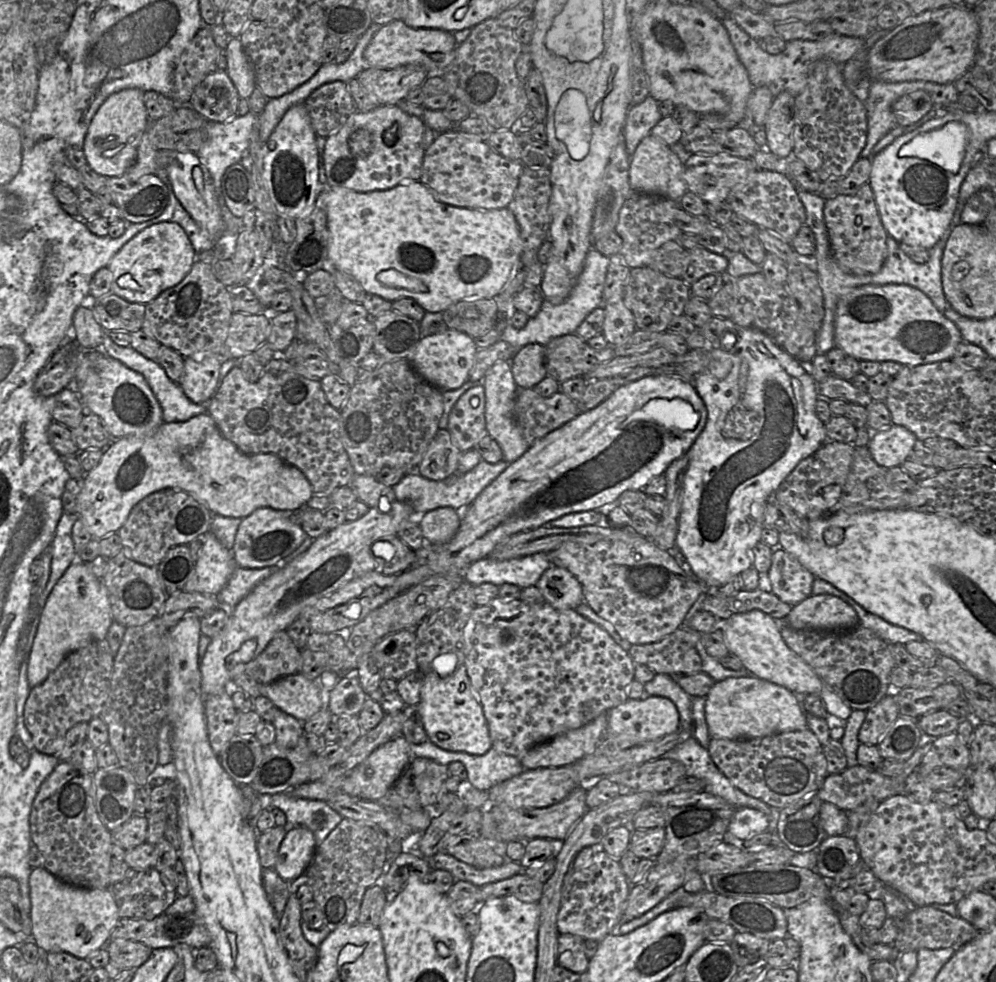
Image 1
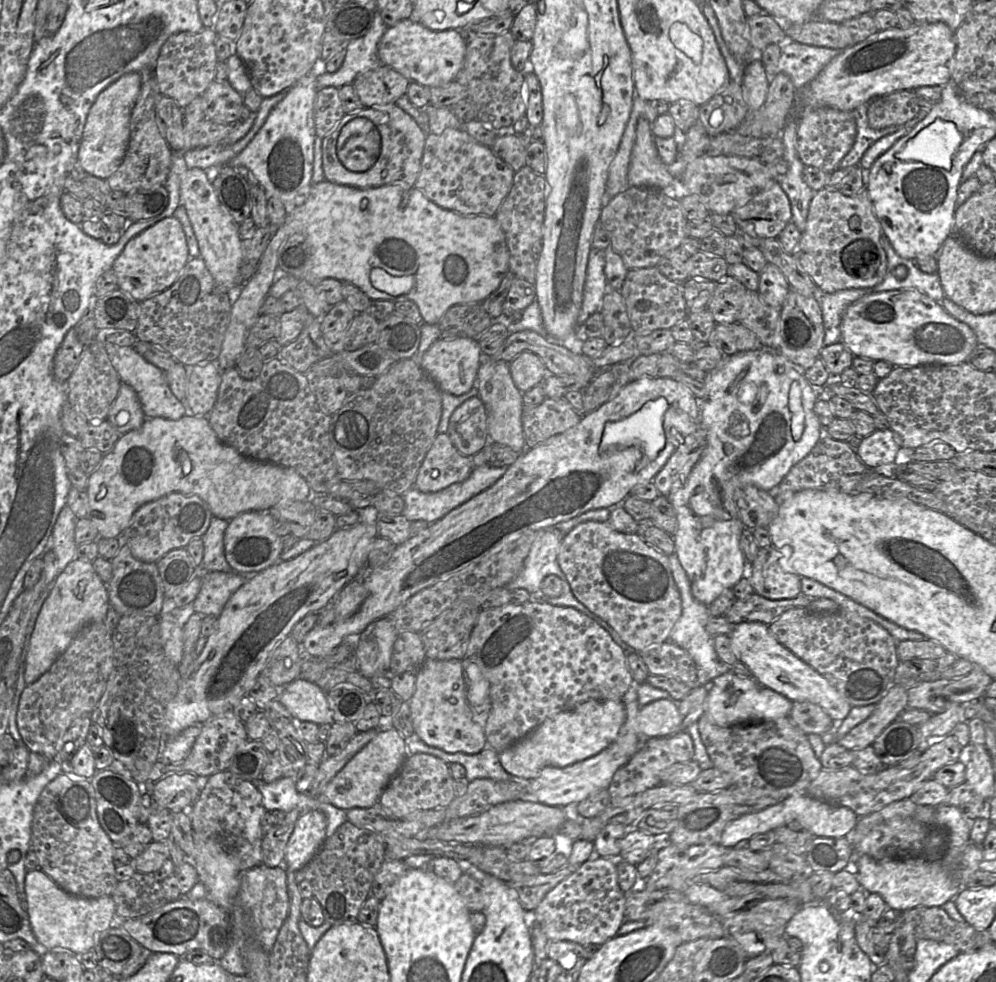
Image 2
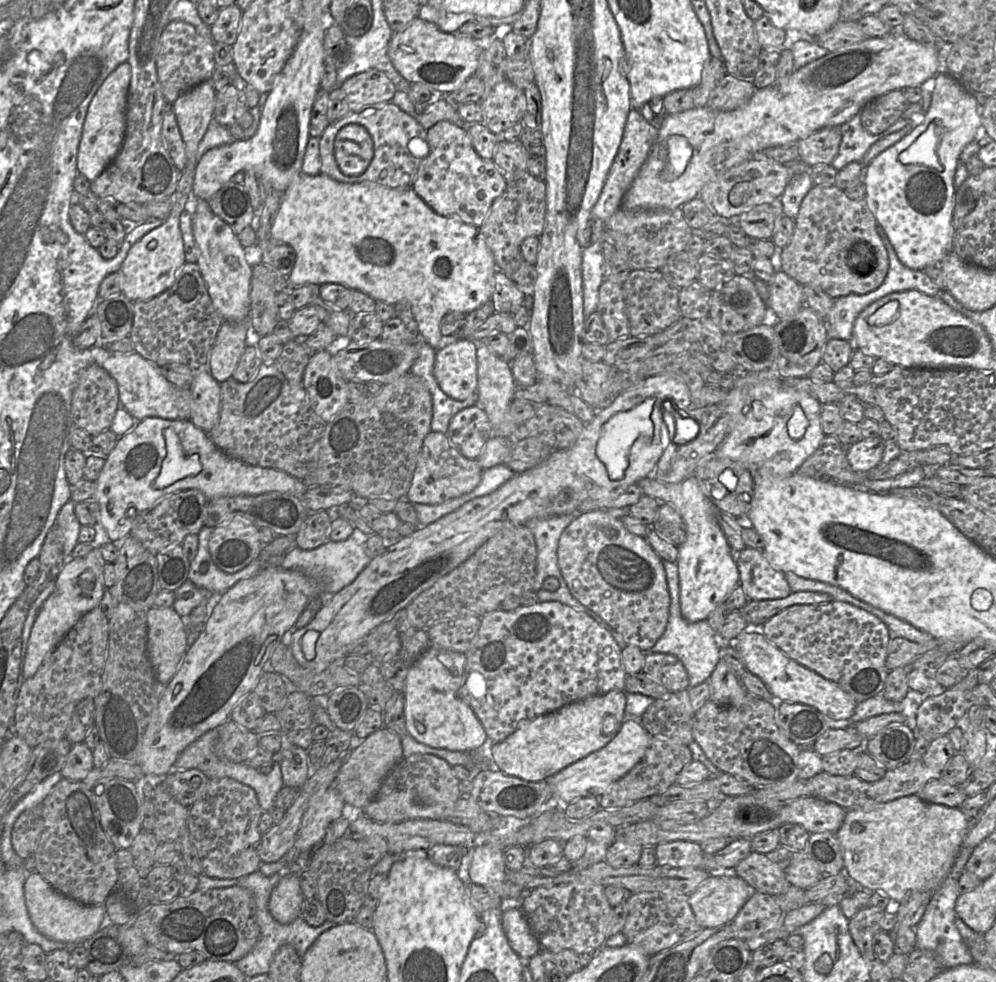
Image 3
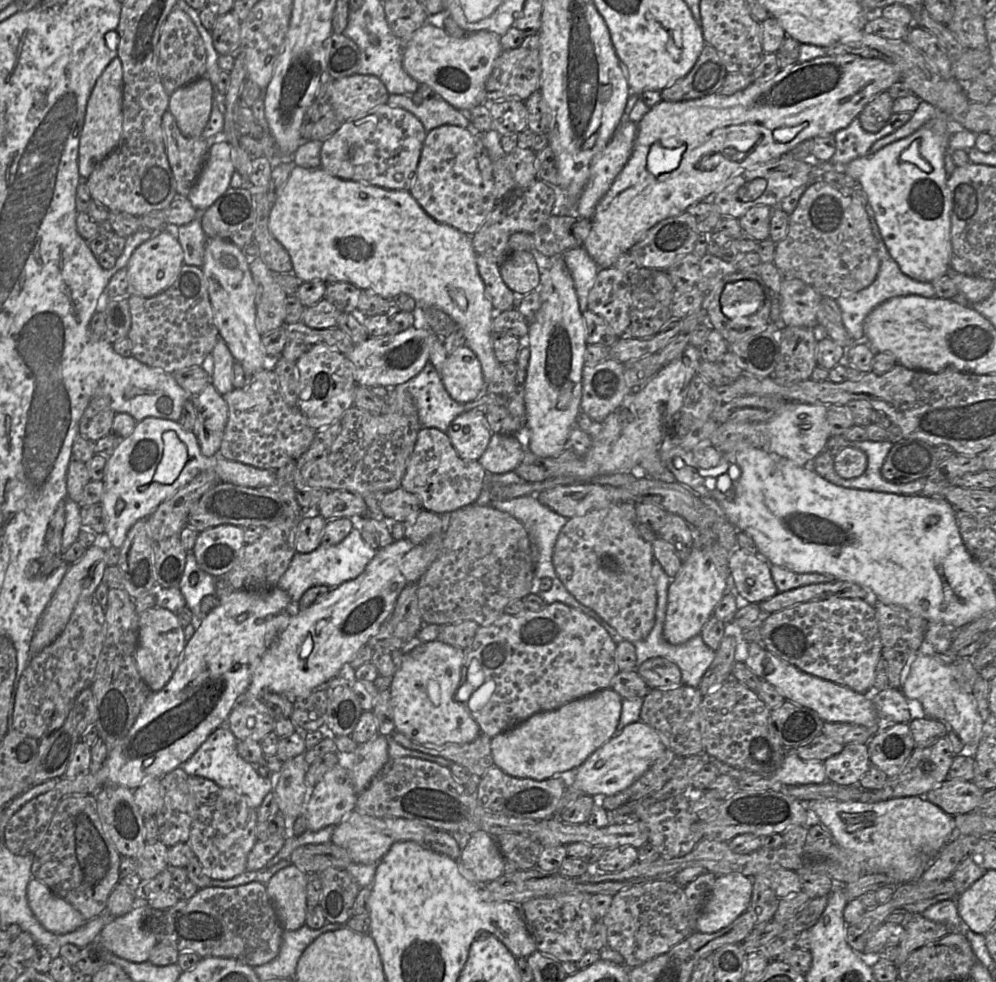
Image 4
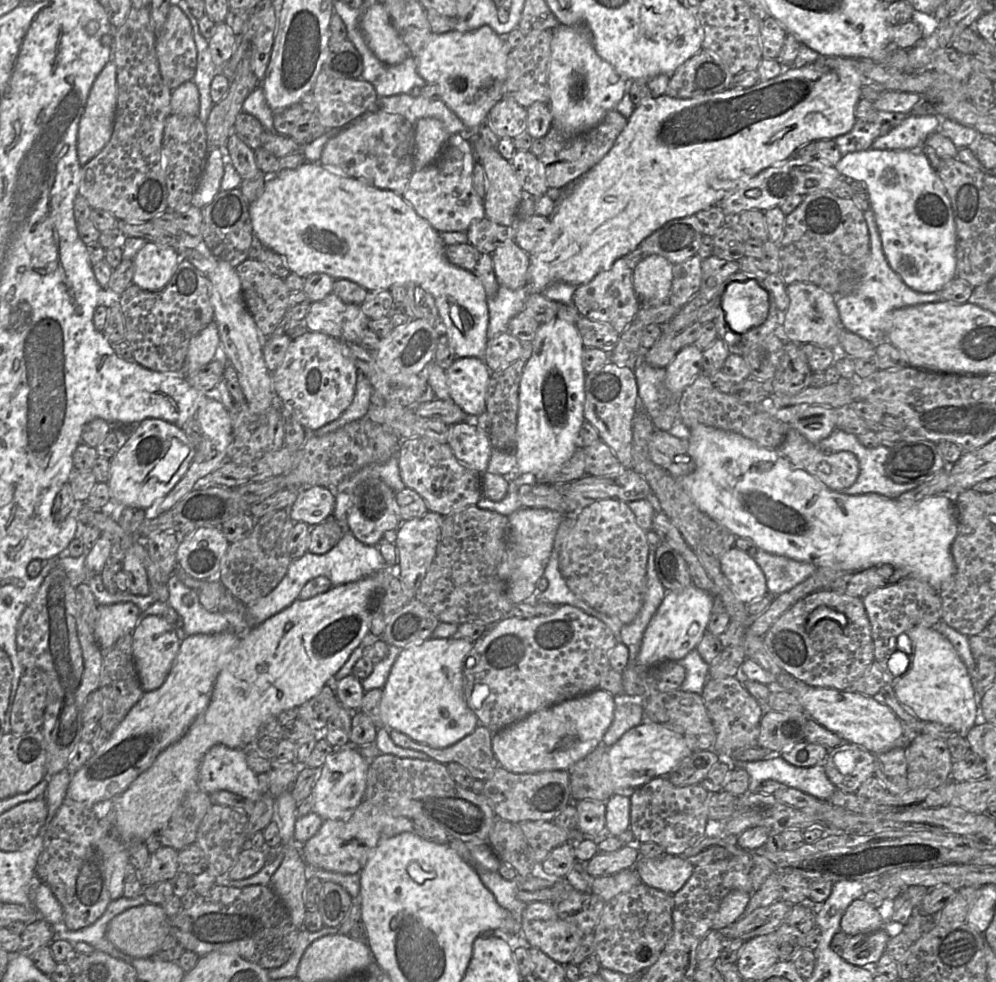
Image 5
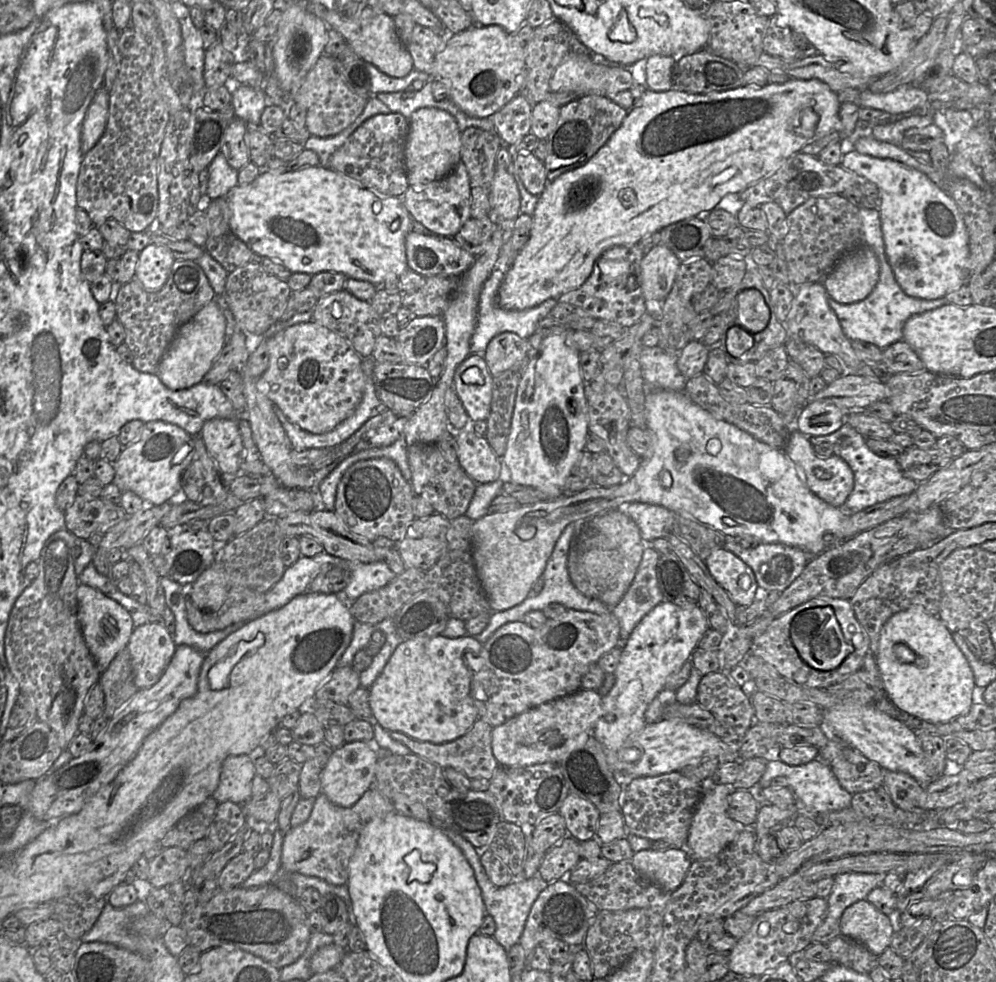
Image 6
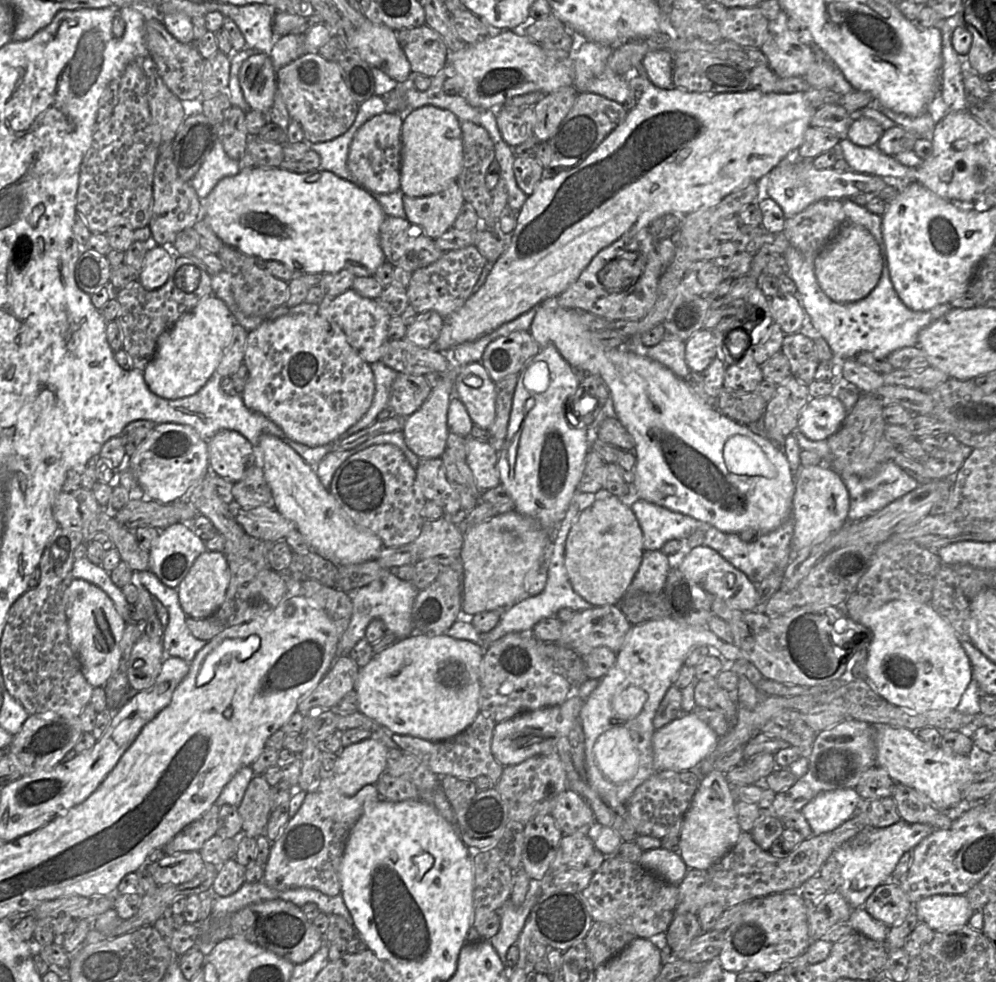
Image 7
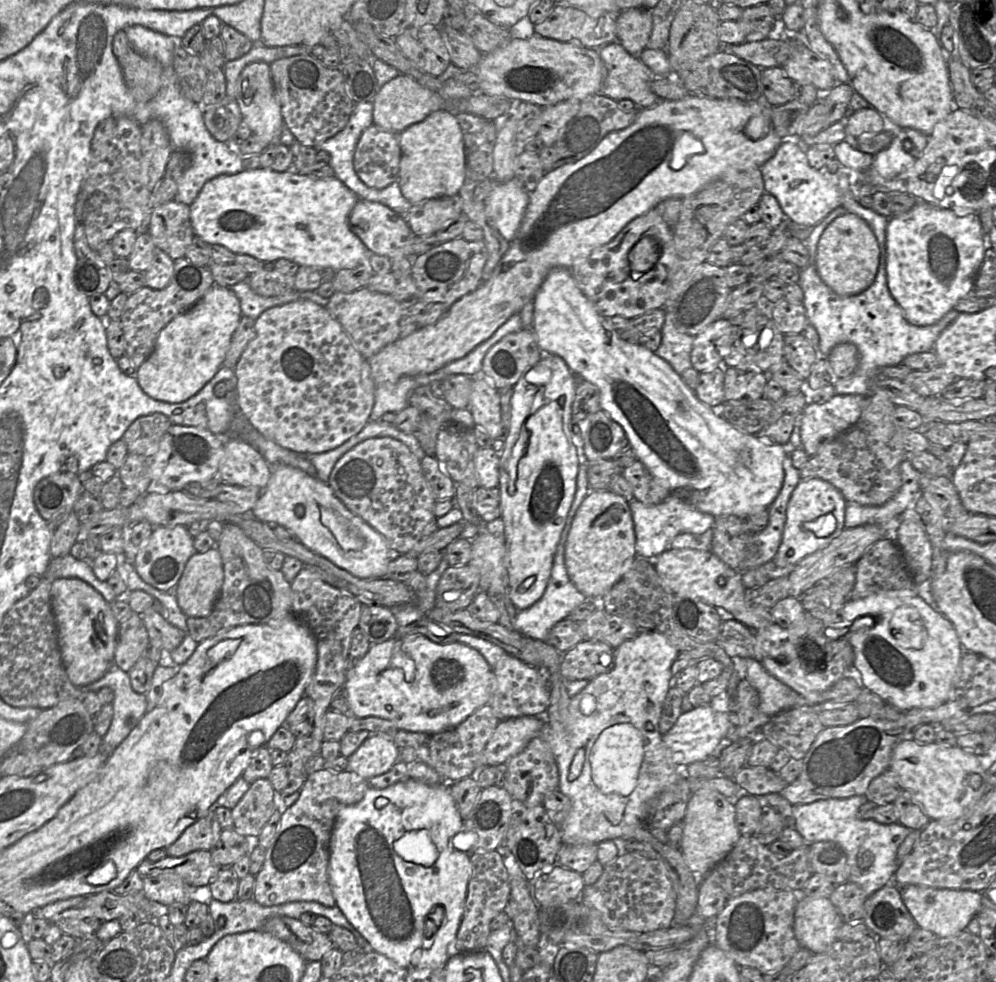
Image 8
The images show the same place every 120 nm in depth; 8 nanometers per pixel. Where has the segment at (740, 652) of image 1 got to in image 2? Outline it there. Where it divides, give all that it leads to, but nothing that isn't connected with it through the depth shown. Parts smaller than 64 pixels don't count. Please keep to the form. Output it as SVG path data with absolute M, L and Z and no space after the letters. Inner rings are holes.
M761 622L736 624L729 635L733 651L738 659L752 672L753 679L792 702L811 702L820 706L832 720L843 721L852 706L842 697L837 689L813 667L797 657L777 641L768 625Z

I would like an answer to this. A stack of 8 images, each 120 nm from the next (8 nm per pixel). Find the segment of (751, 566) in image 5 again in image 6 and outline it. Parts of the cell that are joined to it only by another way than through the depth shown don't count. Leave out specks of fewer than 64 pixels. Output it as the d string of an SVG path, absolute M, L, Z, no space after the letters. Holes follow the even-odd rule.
M717 548L704 562L713 578L736 605L749 606L753 602L759 586L753 570L743 560L724 548ZM741 575L749 576L749 588L742 589L738 586Z

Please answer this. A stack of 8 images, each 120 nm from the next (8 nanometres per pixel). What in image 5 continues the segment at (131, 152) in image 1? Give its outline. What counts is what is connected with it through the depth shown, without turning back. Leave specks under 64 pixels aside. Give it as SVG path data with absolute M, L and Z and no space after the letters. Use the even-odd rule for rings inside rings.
M113 60L107 62L90 89L85 109L78 125L77 154L81 166L95 157L111 138L117 107L117 67Z

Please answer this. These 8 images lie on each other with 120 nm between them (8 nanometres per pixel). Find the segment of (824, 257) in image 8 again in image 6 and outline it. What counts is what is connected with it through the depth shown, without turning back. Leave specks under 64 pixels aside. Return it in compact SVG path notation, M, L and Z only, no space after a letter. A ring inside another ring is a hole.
M861 245L842 256L822 284L828 296L841 304L864 300L879 279L880 266L873 250Z

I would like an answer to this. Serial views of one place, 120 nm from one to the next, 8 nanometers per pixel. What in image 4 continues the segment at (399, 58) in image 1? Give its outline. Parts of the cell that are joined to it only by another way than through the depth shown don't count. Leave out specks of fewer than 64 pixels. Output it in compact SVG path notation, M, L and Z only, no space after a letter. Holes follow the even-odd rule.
M427 22L403 43L403 67L417 82L429 85L441 98L461 112L469 112L485 102L486 81L492 72L495 60L503 51L500 36L496 33L483 30L467 37L457 38L450 36L443 27Z

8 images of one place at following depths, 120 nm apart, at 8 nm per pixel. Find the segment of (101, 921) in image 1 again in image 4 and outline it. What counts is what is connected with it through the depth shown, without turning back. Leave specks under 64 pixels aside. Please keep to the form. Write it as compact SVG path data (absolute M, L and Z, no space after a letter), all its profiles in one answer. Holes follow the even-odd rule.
M38 879L29 881L27 900L34 916L50 932L66 934L87 922L78 910Z

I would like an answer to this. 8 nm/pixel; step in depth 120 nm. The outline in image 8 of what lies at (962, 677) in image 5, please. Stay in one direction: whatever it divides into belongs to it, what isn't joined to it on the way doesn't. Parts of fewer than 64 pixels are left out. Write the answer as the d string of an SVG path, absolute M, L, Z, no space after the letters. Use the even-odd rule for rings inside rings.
M912 589L892 590L869 595L865 598L848 598L841 611L843 621L850 621L850 640L854 653L852 668L863 688L900 710L935 708L949 697L954 678L965 650L954 625L917 596Z

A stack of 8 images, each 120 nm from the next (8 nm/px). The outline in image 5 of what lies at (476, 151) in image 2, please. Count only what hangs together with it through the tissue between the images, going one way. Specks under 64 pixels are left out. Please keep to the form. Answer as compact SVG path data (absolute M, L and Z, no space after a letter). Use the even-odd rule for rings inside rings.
M452 134L435 163L414 170L402 197L439 233L466 231L474 221L486 217L484 198L473 187L475 162L476 155L467 135Z

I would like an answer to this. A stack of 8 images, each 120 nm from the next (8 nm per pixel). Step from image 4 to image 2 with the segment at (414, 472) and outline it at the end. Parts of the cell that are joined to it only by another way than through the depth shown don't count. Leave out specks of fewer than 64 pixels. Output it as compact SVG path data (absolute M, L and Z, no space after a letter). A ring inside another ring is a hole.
M438 433L419 468L414 487L424 493L437 492L454 483L466 480L473 468L471 457L462 455L447 433Z

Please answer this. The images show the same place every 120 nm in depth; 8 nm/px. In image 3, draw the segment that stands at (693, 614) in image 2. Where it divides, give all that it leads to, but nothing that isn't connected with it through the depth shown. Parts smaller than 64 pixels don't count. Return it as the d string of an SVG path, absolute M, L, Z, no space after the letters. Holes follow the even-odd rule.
M663 561L668 590L671 598L667 627L663 635L649 652L666 653L676 656L684 665L689 679L689 687L695 687L708 680L717 663L722 658L721 642L707 620L689 622L683 618L680 609L680 584L677 562Z

